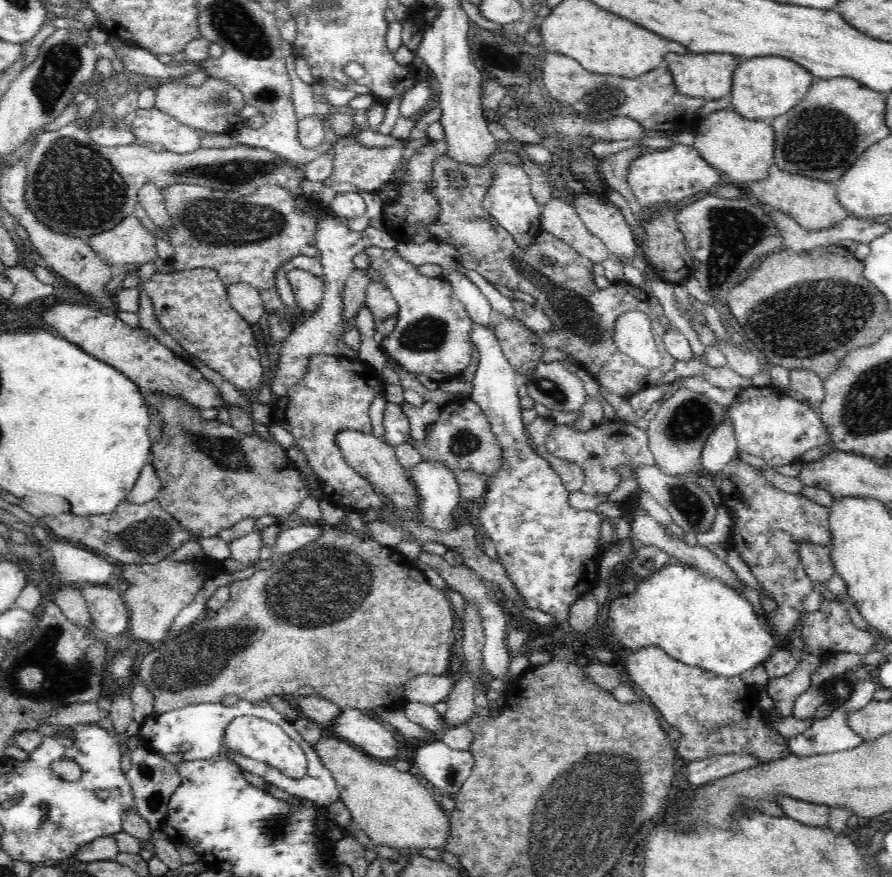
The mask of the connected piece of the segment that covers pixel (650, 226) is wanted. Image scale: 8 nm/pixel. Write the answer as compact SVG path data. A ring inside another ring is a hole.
M680 201L678 206L673 203L662 203L644 209L641 226L643 228L643 237L638 240L639 254L643 255L646 262L653 268L655 274L663 281L668 283L688 282L694 276L696 267L692 265L694 259L691 250L687 248L687 242L677 223L677 212L680 206L686 206Z

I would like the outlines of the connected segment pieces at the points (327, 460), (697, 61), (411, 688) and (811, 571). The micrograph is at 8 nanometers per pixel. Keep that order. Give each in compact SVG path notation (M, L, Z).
M327 354L309 356L306 374L273 406L273 422L286 428L312 466L324 496L352 511L375 509L381 517L390 511L388 501L345 460L335 443L339 430L372 433L368 409L377 394L384 394L382 372L360 360Z
M669 53L664 57L664 65L670 69L676 90L690 98L704 98L706 101L728 97L734 82L734 70L744 60L732 54L680 54Z
M418 674L414 680L404 684L404 697L407 702L420 702L431 707L445 701L454 688L454 679L450 676Z
M805 543L799 545L796 550L799 552L801 563L804 565L811 581L824 586L833 576L836 576L836 569L834 569L829 547Z

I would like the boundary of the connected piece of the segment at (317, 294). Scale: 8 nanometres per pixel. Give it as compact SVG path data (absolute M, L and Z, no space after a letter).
M289 267L286 274L298 307L310 312L320 308L323 299L323 283L320 277L306 270Z

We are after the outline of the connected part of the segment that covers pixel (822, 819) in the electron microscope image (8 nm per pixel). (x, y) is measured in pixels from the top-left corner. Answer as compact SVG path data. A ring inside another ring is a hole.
M779 796L774 801L786 816L808 826L830 826L830 807Z

